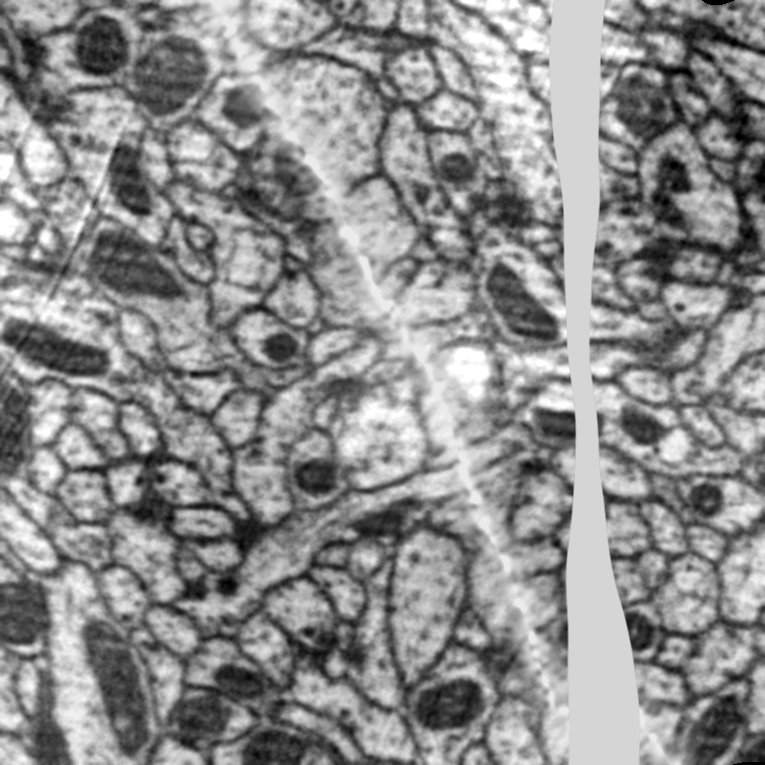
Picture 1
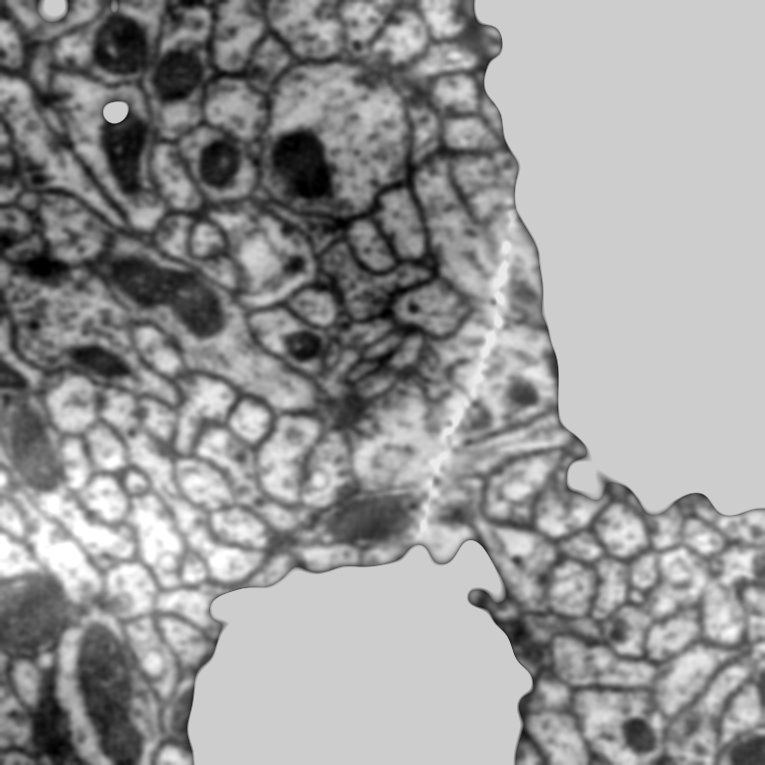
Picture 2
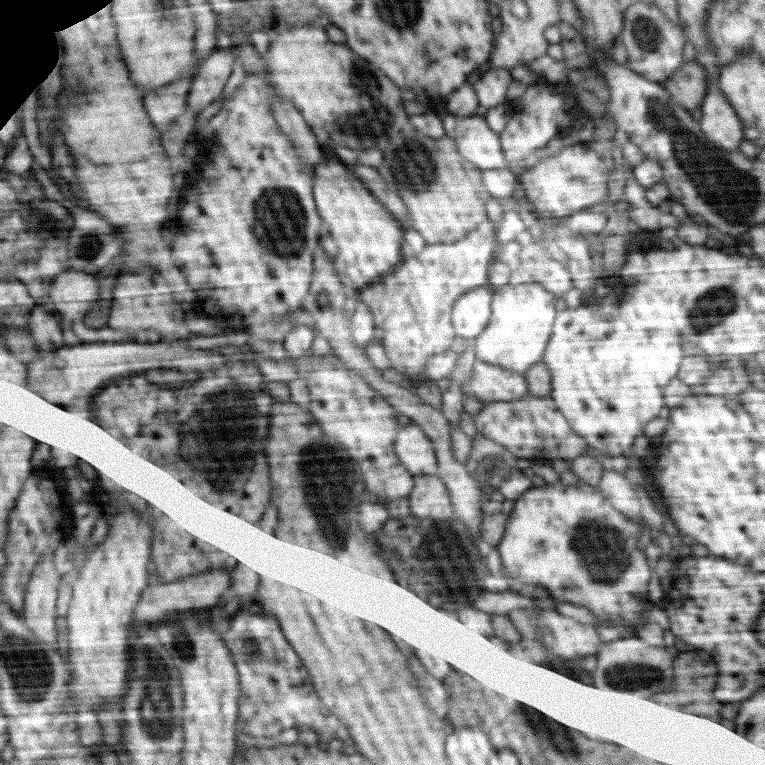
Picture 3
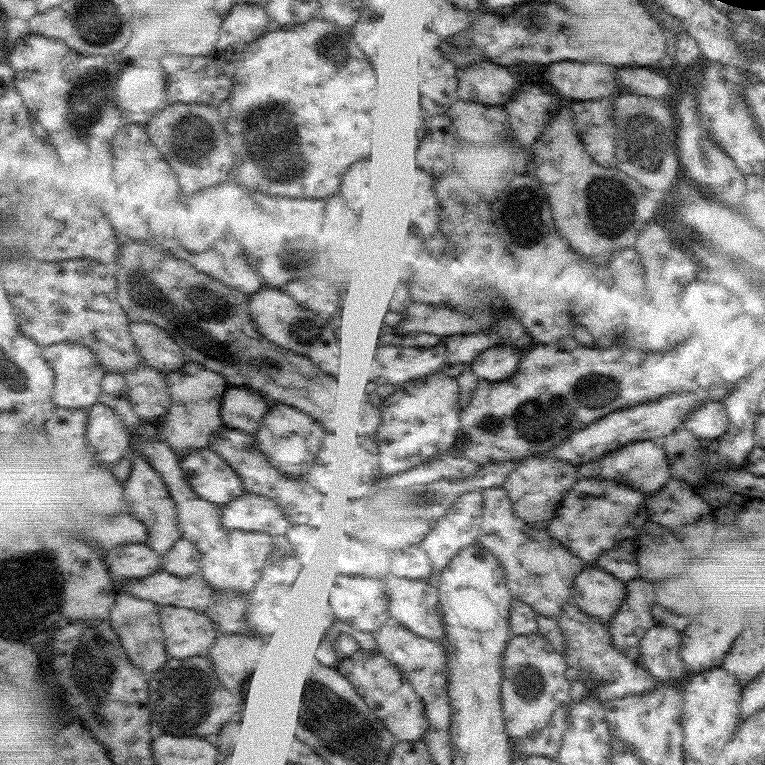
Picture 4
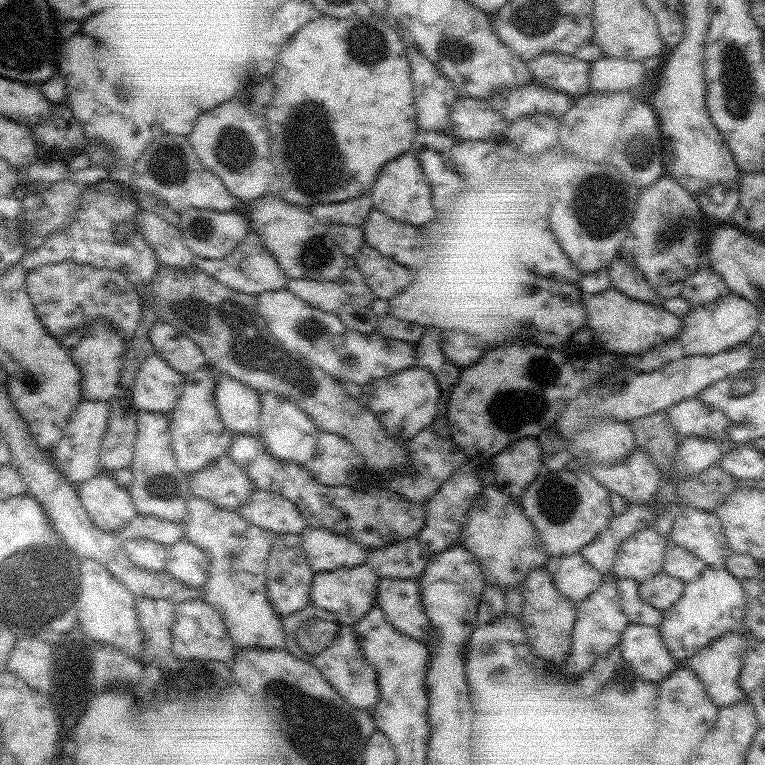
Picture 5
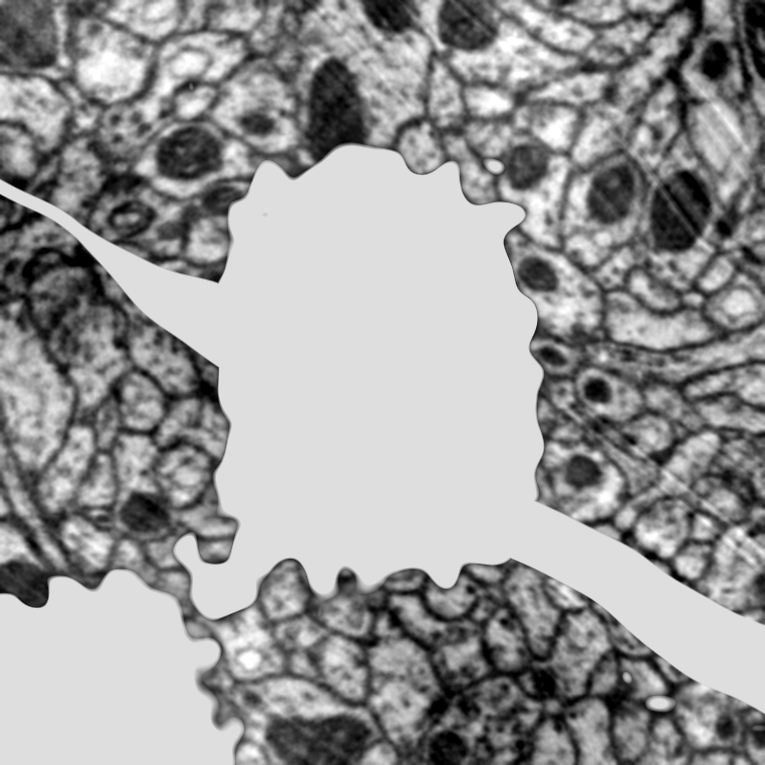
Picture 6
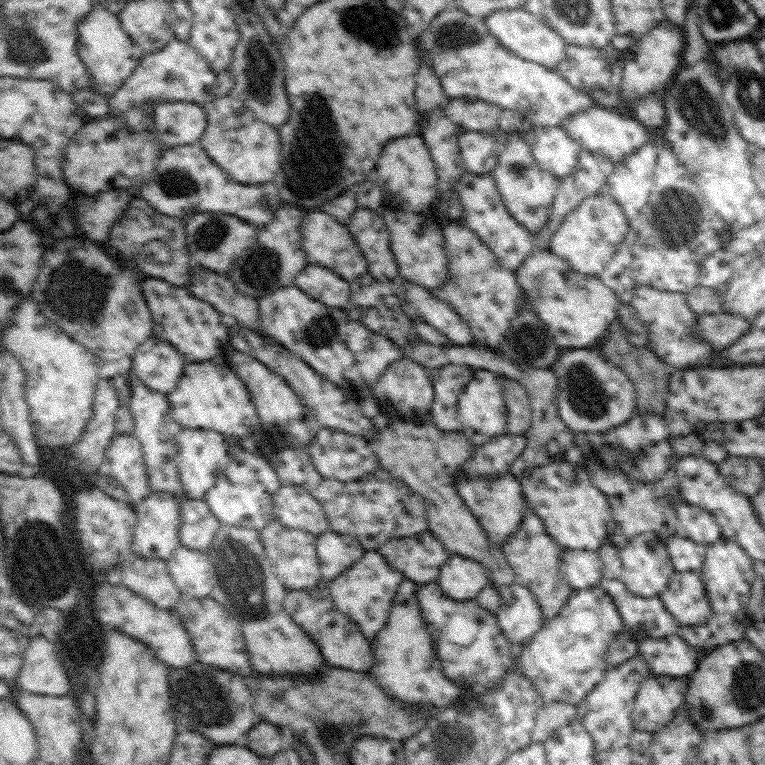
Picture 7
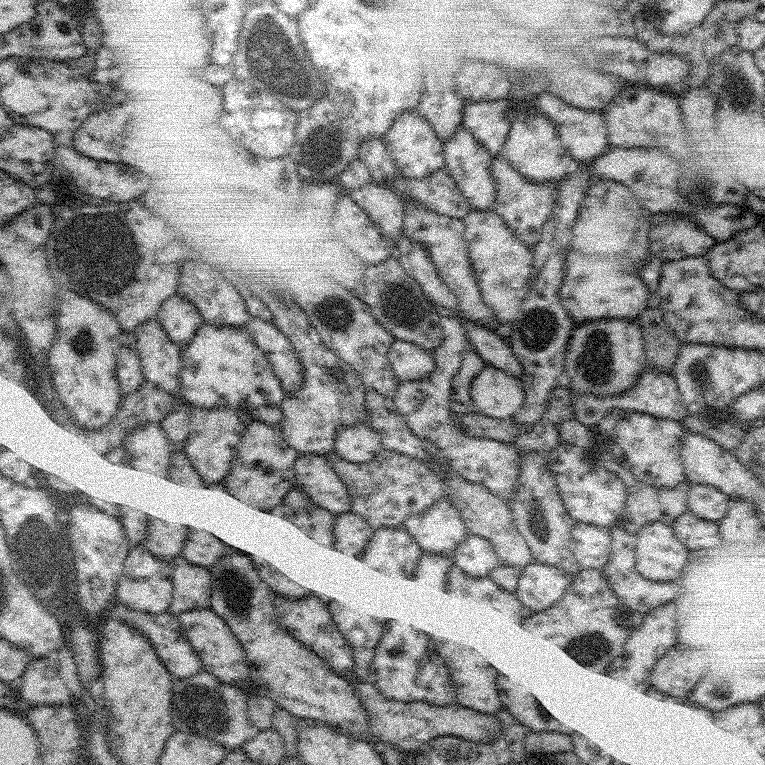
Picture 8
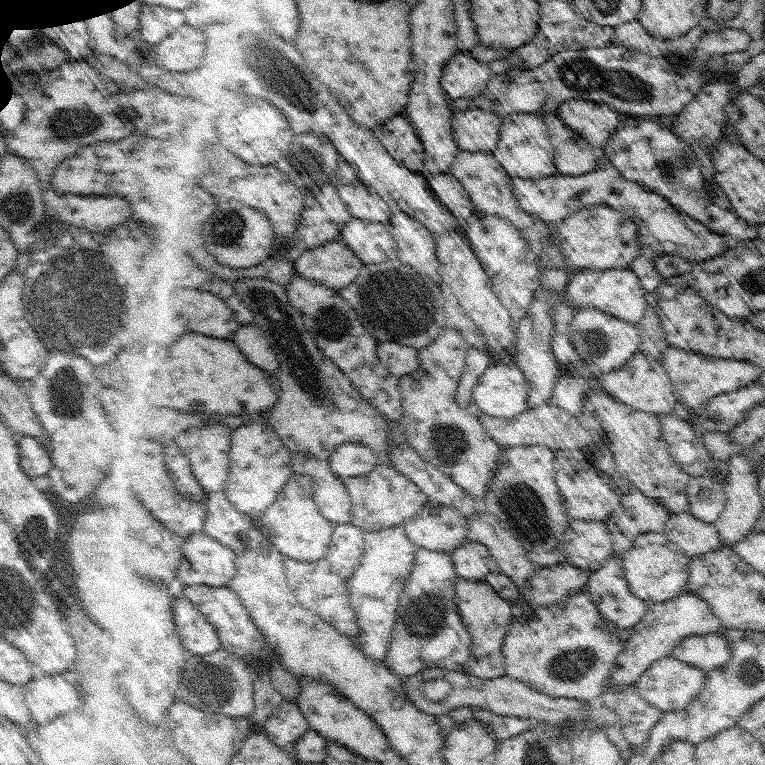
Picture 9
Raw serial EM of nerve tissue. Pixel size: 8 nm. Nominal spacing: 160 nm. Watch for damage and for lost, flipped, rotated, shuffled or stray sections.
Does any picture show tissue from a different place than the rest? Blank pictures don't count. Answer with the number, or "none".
3

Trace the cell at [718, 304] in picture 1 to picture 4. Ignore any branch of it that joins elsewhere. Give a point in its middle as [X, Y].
[705, 303]

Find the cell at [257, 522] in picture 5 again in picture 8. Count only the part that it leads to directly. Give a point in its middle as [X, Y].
[316, 473]

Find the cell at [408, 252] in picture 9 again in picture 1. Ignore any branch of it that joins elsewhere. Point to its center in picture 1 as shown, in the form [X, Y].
[468, 368]

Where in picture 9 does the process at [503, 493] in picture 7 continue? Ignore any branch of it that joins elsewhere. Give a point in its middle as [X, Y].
[441, 430]

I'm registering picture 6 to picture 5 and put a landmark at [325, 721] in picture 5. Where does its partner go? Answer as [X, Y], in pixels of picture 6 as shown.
[316, 736]

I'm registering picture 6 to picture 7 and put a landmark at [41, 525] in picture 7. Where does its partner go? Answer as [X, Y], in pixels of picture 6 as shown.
[22, 555]

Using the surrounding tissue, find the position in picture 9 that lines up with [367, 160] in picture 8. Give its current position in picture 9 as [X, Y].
[359, 167]

